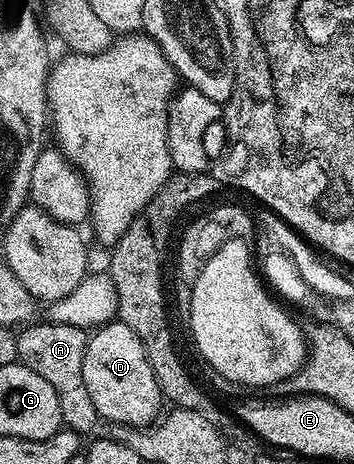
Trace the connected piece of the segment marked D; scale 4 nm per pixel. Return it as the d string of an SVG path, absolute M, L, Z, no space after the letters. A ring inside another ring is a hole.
M114 319L112 322L101 325L89 336L89 341L83 354L83 382L87 385L87 394L91 394L91 402L95 402L95 410L102 421L110 420L113 426L128 426L143 428L162 415L163 397L161 387L151 370L151 362L145 353L143 342L123 321Z

